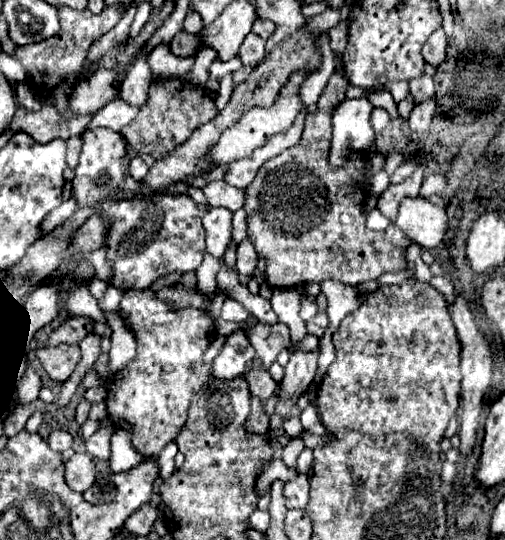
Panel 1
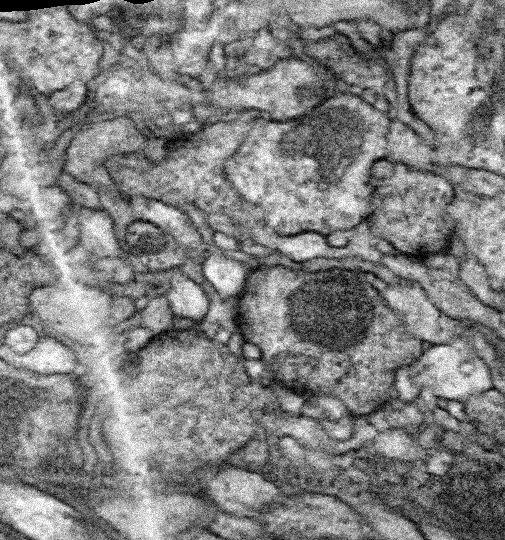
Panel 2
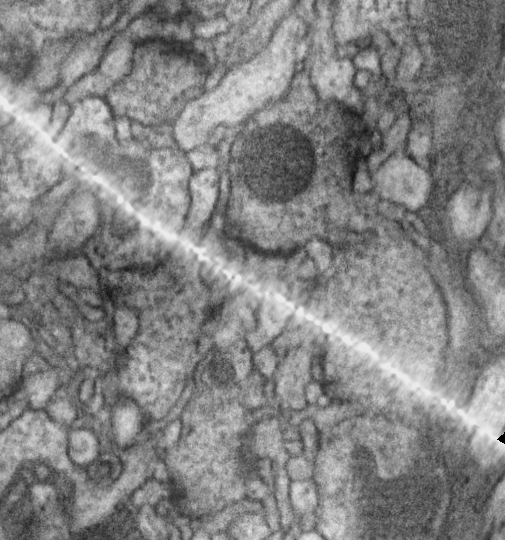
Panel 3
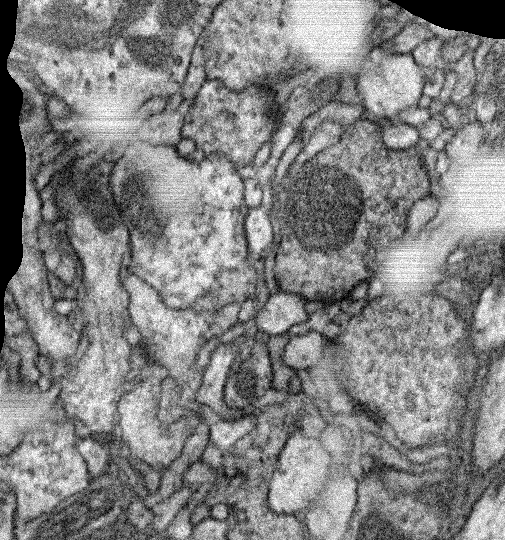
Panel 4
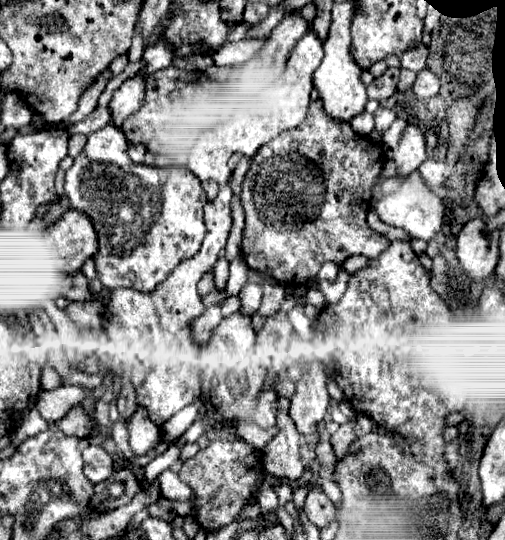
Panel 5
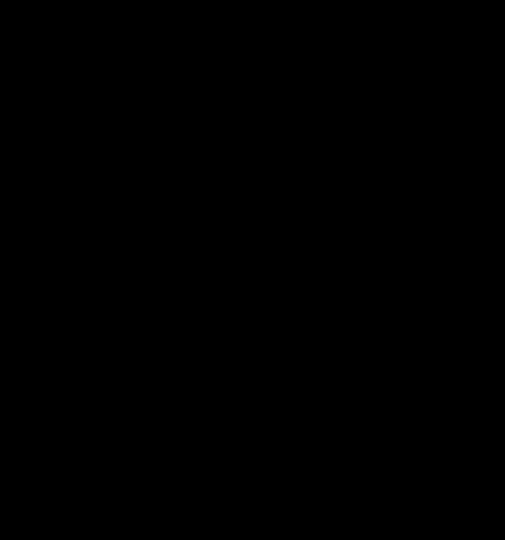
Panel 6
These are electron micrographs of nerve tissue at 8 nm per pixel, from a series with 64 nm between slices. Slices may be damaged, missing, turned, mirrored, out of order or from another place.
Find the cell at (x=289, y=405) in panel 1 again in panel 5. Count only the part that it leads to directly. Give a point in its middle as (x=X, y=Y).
(x=308, y=406)

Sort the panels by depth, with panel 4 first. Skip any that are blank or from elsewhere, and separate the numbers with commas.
4, 2, 5, 3, 1

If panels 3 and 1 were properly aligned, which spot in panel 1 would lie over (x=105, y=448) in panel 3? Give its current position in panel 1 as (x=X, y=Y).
(x=100, y=472)

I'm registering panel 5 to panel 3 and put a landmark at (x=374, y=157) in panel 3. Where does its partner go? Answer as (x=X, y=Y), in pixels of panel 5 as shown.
(x=389, y=185)

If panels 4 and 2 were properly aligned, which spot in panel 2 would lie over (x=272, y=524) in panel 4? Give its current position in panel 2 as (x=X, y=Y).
(x=17, y=293)

